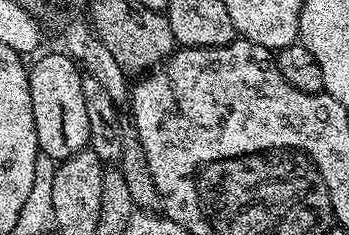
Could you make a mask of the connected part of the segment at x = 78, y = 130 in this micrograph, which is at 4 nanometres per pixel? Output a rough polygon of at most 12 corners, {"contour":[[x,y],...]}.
{"contour":[[66,52],[27,74],[39,152],[88,148],[84,74]]}

